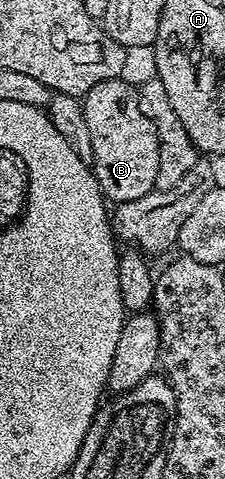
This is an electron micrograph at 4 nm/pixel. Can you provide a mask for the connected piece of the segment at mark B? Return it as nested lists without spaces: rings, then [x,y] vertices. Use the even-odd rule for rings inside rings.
[[[120,78],[108,79],[83,96],[83,117],[87,121],[87,133],[91,133],[91,153],[93,154],[93,176],[106,200],[114,204],[135,201],[155,188],[155,173],[159,167],[159,141],[155,125],[143,117],[139,109],[137,87],[124,83]]]

